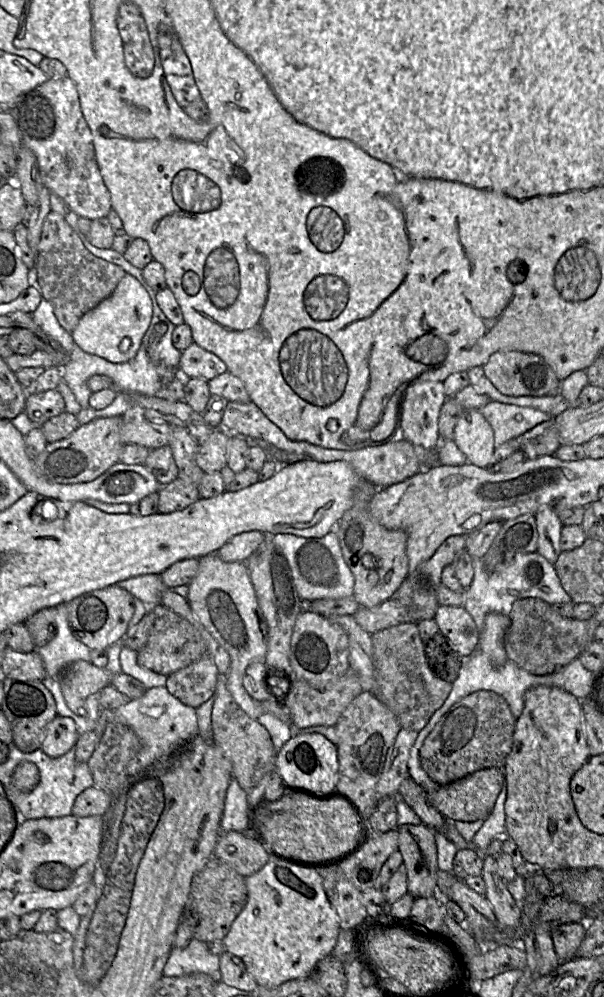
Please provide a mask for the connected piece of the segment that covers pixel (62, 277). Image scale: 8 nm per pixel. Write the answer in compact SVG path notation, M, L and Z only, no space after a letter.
M53 211L48 213L43 222L41 237L35 254L32 278L34 285L41 292L42 298L52 305L54 314L64 329L71 333L85 313L95 308L115 290L124 275L126 272L120 266L90 253L62 215Z

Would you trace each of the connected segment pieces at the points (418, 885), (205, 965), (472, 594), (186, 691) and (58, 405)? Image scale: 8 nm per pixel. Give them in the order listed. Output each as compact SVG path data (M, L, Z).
M421 825L398 826L398 849L408 874L408 893L426 898L437 893L437 847L434 831Z
M193 938L186 948L174 946L163 969L163 976L179 977L194 973L209 975L221 981L220 959L212 954L206 942Z
M538 551L518 555L507 567L494 572L485 569L482 558L474 558L473 569L473 581L465 589L464 608L470 613L480 632L488 613L498 612L508 615L512 604L517 600L533 597L550 605L572 601L561 585L554 564Z
M208 655L167 676L165 687L183 704L197 709L216 691L218 668Z
M57 389L28 394L24 411L32 423L41 426L50 418L65 412L65 401Z

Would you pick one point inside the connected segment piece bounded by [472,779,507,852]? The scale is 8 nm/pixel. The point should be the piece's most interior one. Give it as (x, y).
(495, 824)

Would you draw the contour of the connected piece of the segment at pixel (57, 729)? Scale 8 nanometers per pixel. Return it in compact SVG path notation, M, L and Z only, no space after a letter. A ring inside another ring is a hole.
M56 715L47 727L41 749L50 757L59 757L74 748L78 737L74 720Z

